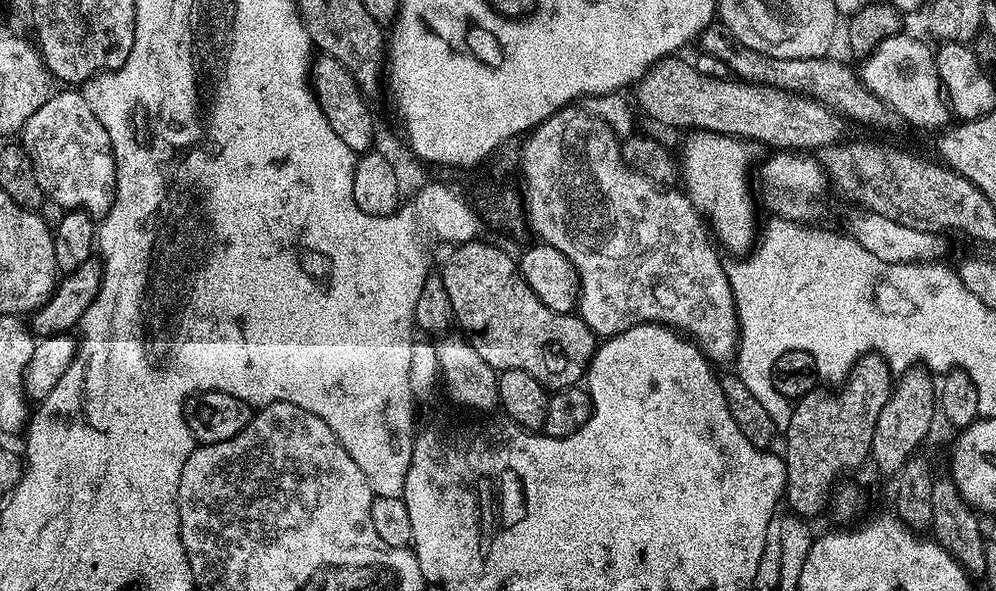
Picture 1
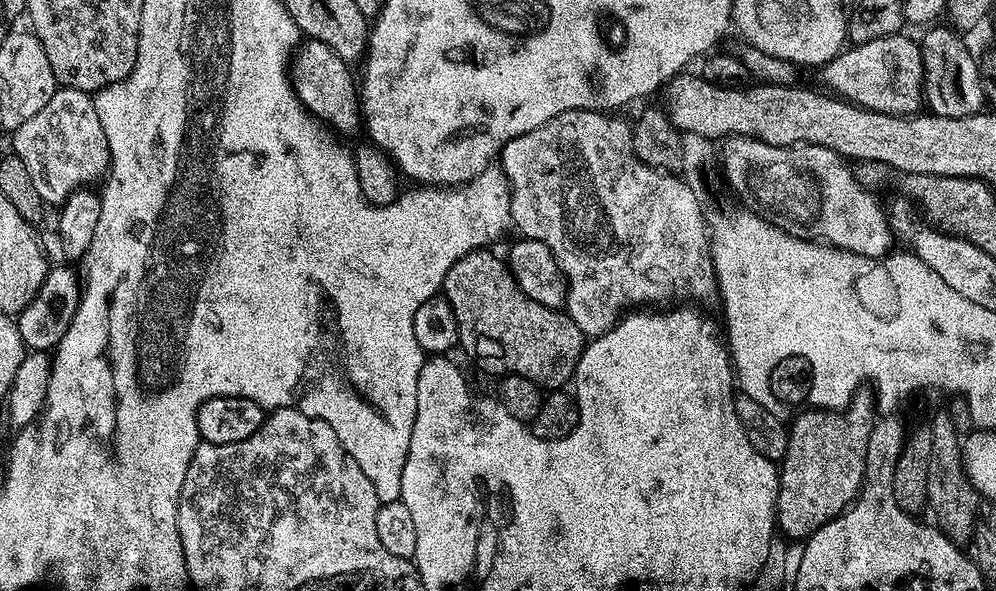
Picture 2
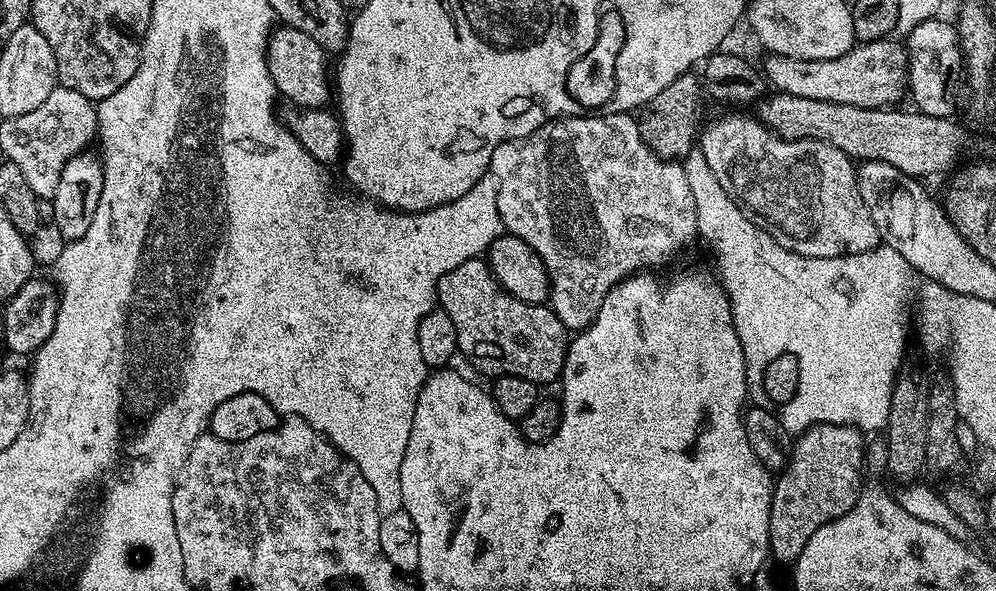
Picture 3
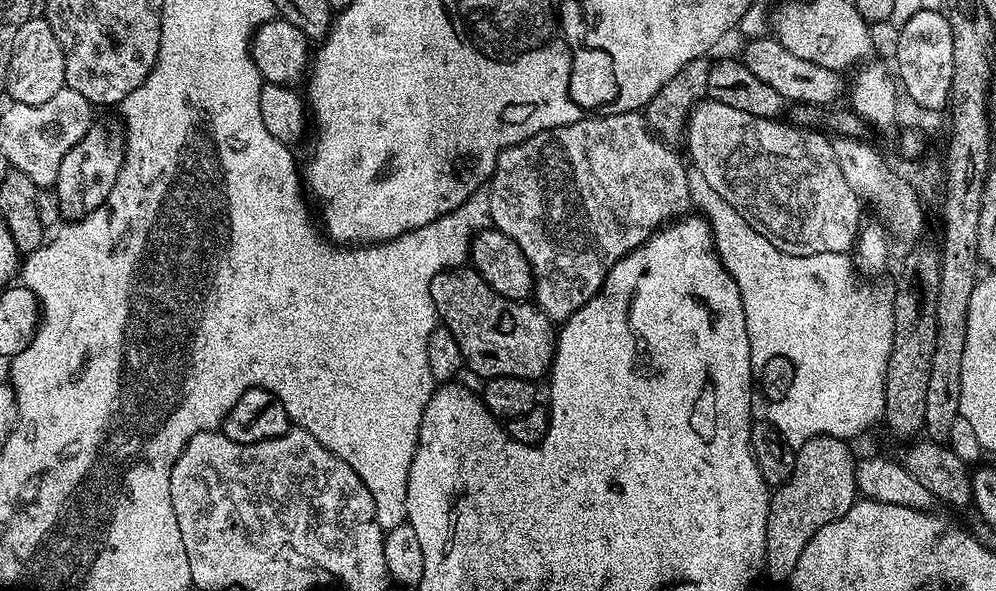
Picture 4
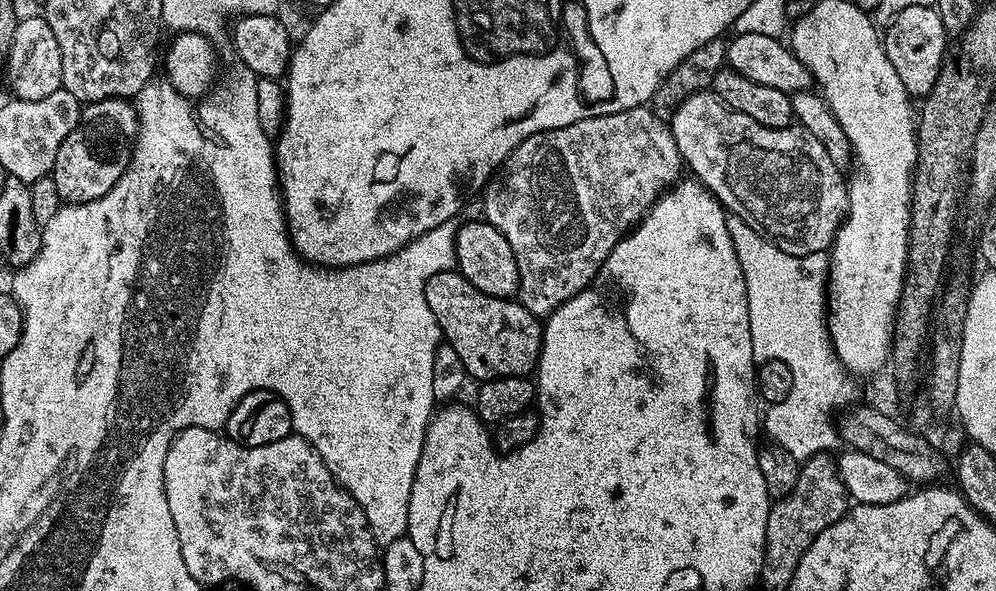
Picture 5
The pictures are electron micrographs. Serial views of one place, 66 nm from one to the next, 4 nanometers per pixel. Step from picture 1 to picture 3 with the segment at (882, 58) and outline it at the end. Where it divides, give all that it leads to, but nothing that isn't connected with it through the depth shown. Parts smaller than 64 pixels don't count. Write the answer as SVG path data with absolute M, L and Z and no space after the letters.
M885 38L882 40L866 40L857 43L846 54L842 54L838 58L830 58L829 60L795 60L789 56L777 56L775 54L765 55L764 66L762 64L762 73L764 79L777 92L785 92L786 94L795 94L798 98L818 98L818 102L842 102L846 106L862 106L863 108L890 108L899 105L899 100L905 99L908 92L908 49L903 43L895 44L895 39Z

